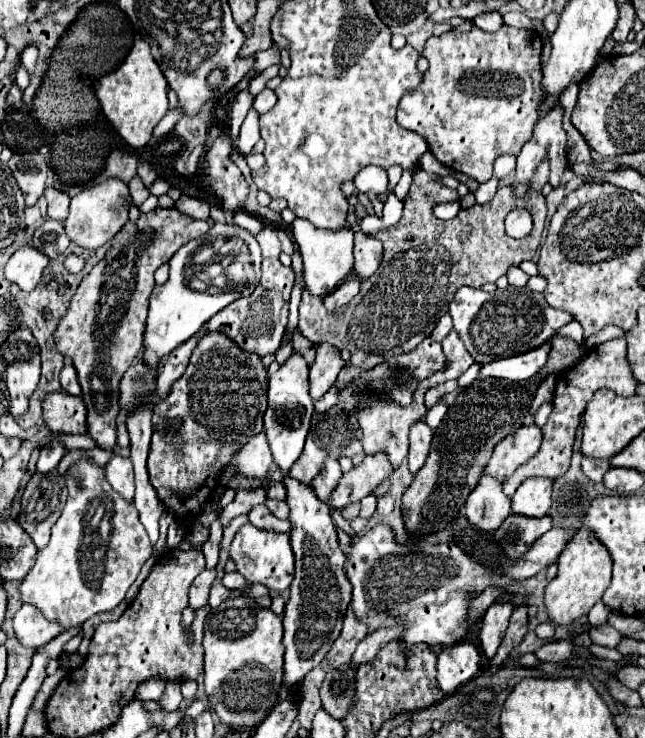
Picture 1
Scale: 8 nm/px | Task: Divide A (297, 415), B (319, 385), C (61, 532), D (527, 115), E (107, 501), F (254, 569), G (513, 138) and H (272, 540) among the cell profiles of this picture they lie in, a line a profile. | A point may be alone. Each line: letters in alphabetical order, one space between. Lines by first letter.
A
B
C E
D G
F H

